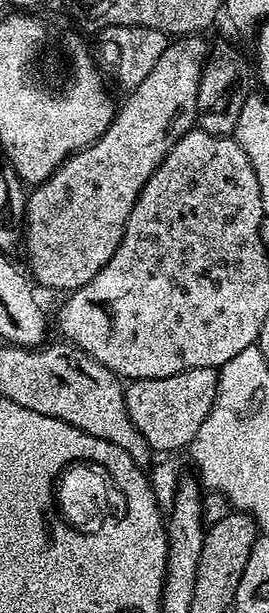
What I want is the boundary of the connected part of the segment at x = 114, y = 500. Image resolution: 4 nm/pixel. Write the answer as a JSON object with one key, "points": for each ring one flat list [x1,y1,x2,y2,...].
{"points":[[85,458,67,461,51,477,50,508,61,524,66,524,75,535,99,535,112,530,125,508,126,492,118,484,110,469]]}

